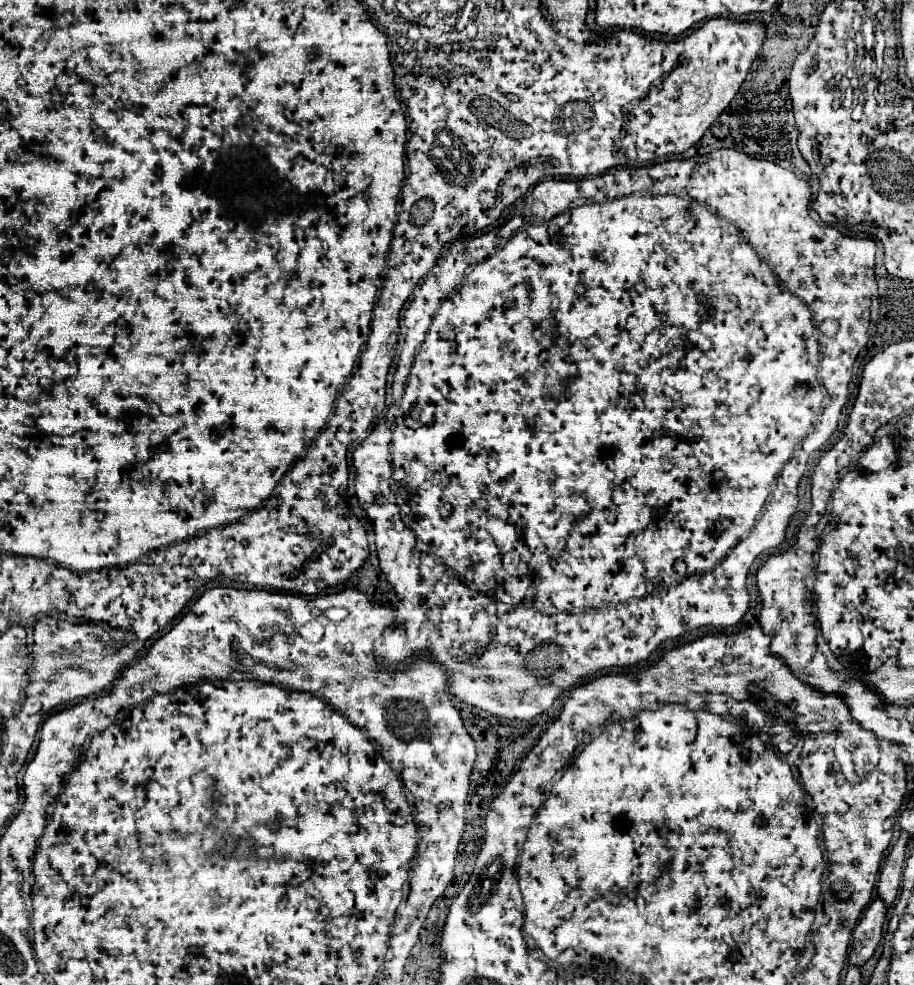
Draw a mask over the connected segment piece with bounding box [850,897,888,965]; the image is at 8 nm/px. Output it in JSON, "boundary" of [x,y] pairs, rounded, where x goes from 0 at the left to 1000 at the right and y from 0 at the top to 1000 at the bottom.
{"boundary":[[[963,911],[954,915],[954,919],[947,923],[945,931],[934,943],[932,951],[932,963],[930,963],[930,978],[945,980],[958,965],[963,953],[965,953],[965,939],[972,927],[972,917]]]}

